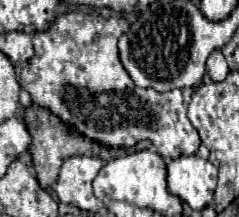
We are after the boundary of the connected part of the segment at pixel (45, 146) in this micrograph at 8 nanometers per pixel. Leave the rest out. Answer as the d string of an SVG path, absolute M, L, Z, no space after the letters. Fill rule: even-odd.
M36 105L30 107L30 109L26 109L24 121L26 121L26 127L28 127L30 135L32 135L30 151L32 151L32 163L34 163L34 169L36 169L36 177L38 177L42 187L48 187L58 179L60 165L62 165L62 161L66 157L72 157L72 155L96 155L98 157L102 153L102 149L96 143L92 143L90 139L82 137L82 135L70 133L62 125L62 121L58 117L50 115L48 111L46 111L46 117L44 117L44 111L46 109L36 109Z

